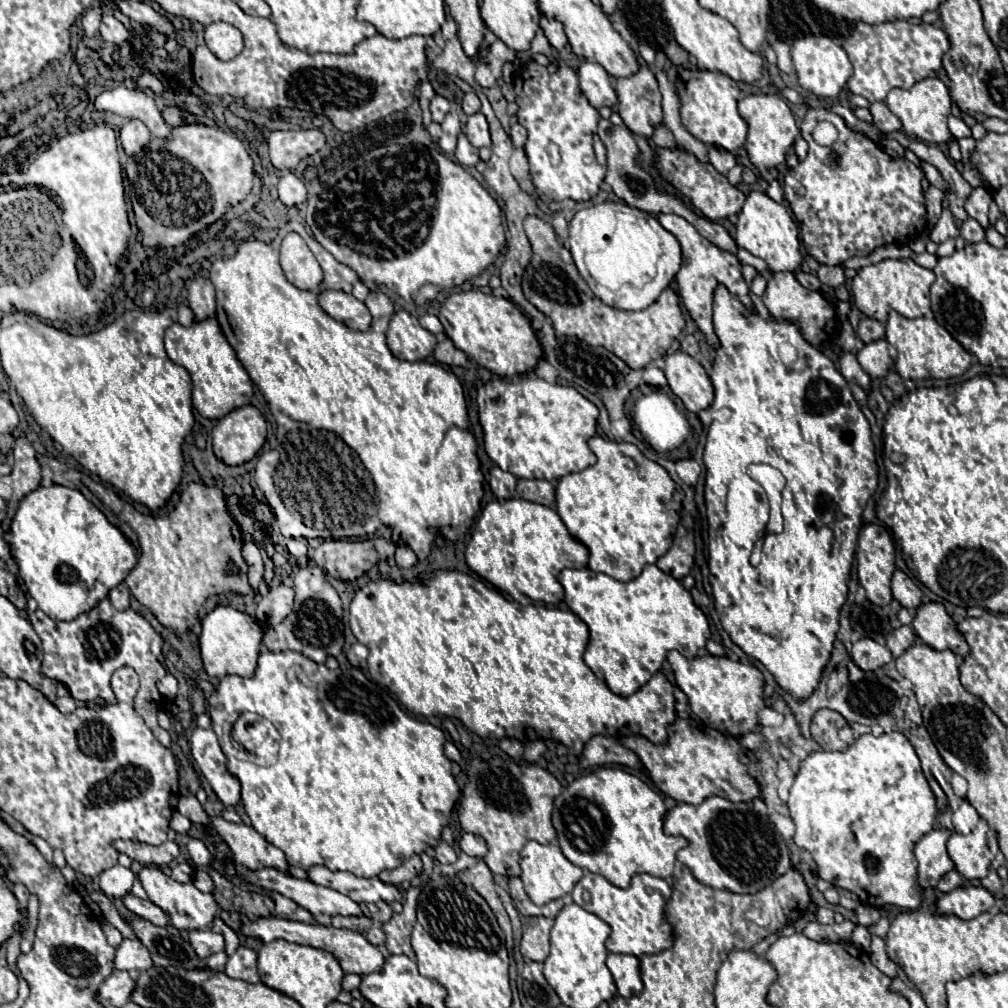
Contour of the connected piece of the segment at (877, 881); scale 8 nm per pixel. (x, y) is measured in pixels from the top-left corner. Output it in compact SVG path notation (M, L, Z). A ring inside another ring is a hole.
M902 732L882 736L864 734L846 752L812 752L800 764L790 788L788 808L796 824L794 844L812 854L822 880L850 890L868 906L882 908L884 904L894 904L904 910L920 906L924 890L916 880L918 862L914 858L914 846L922 834L934 828L938 810L934 792L922 774L920 760ZM866 856L876 858L876 866L868 866Z

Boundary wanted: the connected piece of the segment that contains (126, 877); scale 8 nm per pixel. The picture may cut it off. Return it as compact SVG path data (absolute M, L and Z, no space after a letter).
M112 866L100 874L100 888L108 898L122 898L132 890L136 874L124 866Z

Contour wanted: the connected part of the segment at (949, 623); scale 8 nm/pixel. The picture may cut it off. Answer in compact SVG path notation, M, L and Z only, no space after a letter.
M936 602L922 604L916 610L912 628L916 630L918 638L924 644L928 644L930 648L936 648L936 650L948 648L962 658L968 656L968 652L970 652L964 636L960 634L954 620L946 614L942 604L936 604Z

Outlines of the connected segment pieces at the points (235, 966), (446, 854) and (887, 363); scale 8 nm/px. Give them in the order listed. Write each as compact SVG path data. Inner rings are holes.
M240 946L226 962L224 970L230 978L238 978L244 982L260 982L258 976L258 956L254 950Z
M438 840L438 844L434 846L434 858L438 862L442 862L442 864L450 864L450 862L456 860L456 852L454 852L454 848L448 842Z
M884 338L874 340L870 344L864 344L858 350L858 362L860 366L872 376L872 378L880 378L884 376L890 368L892 368L892 358L888 354L888 342Z

